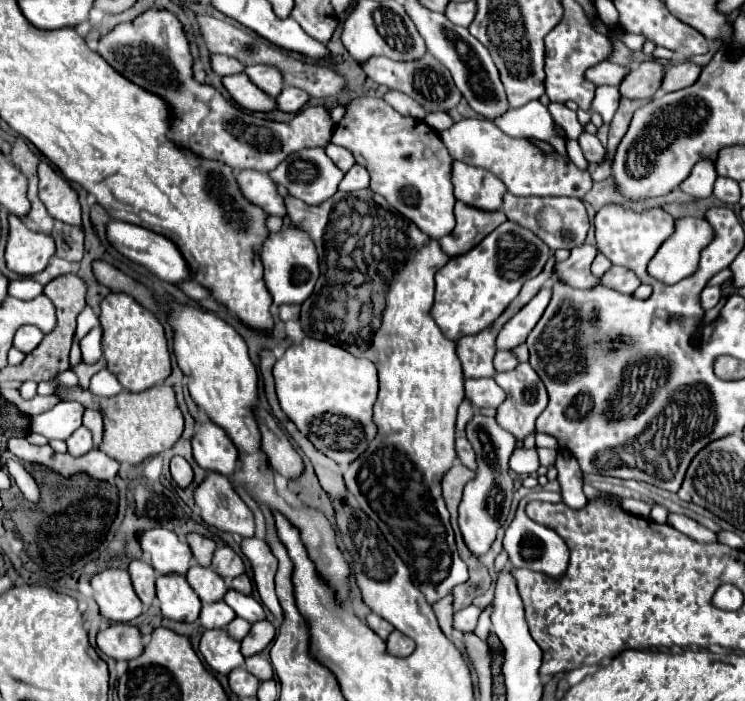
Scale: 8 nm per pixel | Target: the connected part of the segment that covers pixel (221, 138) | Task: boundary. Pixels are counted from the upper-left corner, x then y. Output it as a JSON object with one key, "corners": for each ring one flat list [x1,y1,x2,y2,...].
{"corners":[[153,7,153,9,147,9,145,13,141,13,139,17,135,17,133,21,113,27,105,37,99,39,97,53,125,79,129,79,131,83,139,85,141,89,145,89,153,95,159,95,169,105,171,125,169,125,167,137,177,147,189,149,201,159,215,159,215,161,221,161,233,169,239,169,239,171,241,169,255,169,255,171,269,173,289,153,299,151,301,147,325,147,331,141,335,123,331,121,329,113,323,107,305,107,293,121,277,123,277,121,269,121,263,117,255,117,255,113,227,101,219,89,215,89,207,83,195,81,189,39,185,35,183,25,177,19,177,15,167,11,167,9,155,9]]}

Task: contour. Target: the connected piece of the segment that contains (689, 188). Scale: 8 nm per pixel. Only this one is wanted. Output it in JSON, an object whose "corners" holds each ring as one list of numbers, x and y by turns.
{"corners":[[701,159,695,163,689,179,685,179,685,183,681,183,679,189,697,199,705,199,705,197,711,197,715,179,717,179,715,163,711,159]]}

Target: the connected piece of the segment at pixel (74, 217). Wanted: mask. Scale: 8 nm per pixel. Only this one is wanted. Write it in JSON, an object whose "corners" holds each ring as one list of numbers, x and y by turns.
{"corners":[[43,161,39,163,39,197,51,217,69,225,81,225,81,205,75,189]]}

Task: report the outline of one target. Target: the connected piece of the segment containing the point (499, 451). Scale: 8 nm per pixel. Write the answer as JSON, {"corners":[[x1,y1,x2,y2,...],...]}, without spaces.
{"corners":[[475,413,473,419,467,423,467,439,471,441,471,445,477,453,479,467,477,467,477,477,465,485,457,523,459,523,459,531,463,535,467,549,475,557,481,557,489,551,489,547,495,541,499,527,505,523,509,507,511,507,513,481,507,473,507,469,509,469,507,461,509,461,509,455,513,453,517,441,505,429,497,427,493,417,485,417,481,413]]}

